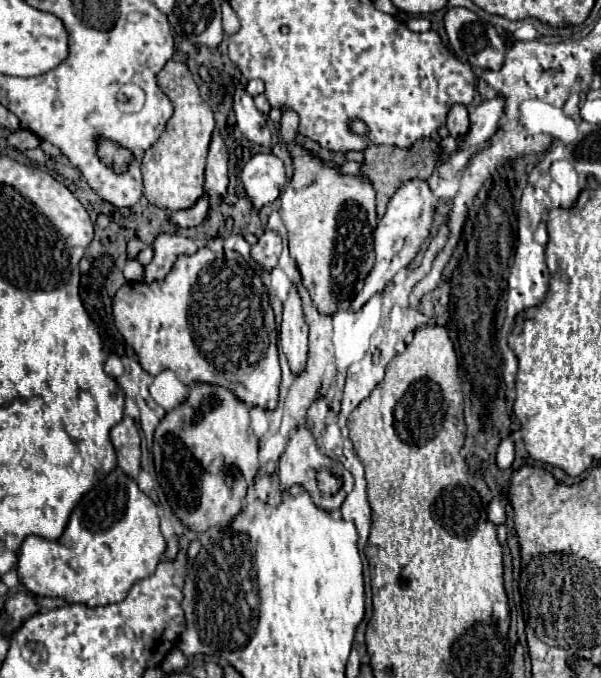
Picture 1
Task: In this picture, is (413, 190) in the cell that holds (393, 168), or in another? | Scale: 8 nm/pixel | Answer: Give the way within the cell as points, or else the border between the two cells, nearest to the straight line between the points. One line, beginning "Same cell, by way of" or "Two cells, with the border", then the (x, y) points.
Two cells, with the border (378, 219), (383, 218), (389, 200), (405, 182), (413, 178), (425, 179), (427, 181)

